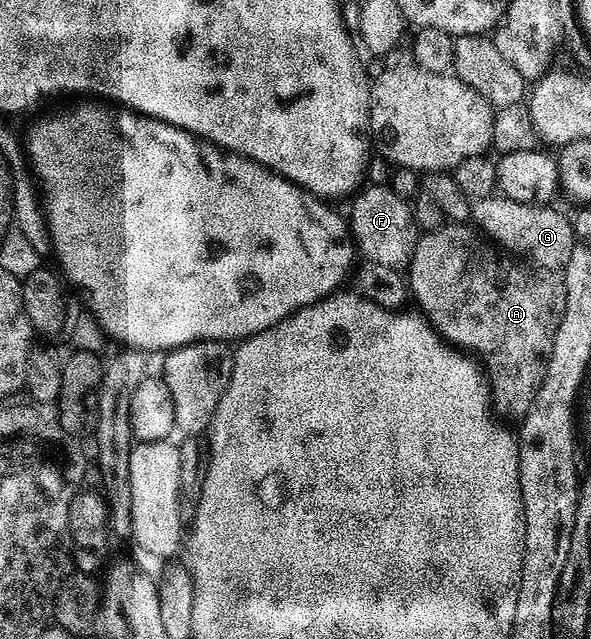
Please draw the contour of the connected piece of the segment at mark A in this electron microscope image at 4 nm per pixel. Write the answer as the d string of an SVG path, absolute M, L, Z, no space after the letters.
M445 224L440 230L424 233L416 244L409 267L409 290L413 298L419 301L418 309L444 338L456 347L474 352L481 359L494 407L507 414L522 416L533 404L537 388L541 388L551 345L561 324L563 284L556 278L556 271L524 264L500 252L490 241L480 237L470 225Z

